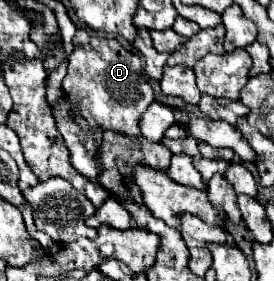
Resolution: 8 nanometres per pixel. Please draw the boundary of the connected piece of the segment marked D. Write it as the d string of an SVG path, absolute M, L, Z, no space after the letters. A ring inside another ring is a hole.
M77 29L73 37L73 53L69 57L67 77L63 79L63 91L79 103L79 113L87 119L89 127L113 129L125 135L139 135L139 119L143 111L153 103L153 89L143 77L141 59L127 51L117 39L91 35L85 29Z

